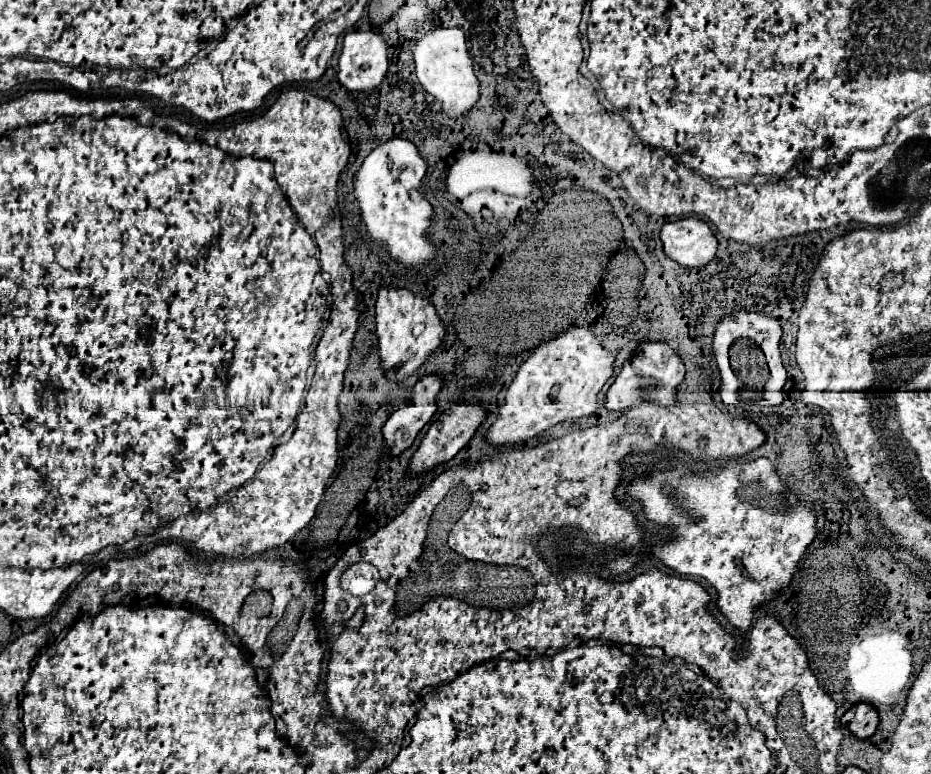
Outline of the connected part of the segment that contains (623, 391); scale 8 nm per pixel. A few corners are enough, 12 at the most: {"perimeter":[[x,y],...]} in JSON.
{"perimeter":[[646,341],[606,393],[608,411],[674,405],[684,363]]}

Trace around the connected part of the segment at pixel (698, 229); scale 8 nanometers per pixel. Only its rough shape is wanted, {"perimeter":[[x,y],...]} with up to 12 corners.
{"perimeter":[[696,217],[662,227],[664,253],[682,267],[716,257],[716,237]]}

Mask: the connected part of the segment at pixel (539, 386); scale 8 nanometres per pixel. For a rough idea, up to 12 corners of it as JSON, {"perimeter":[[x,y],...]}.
{"perimeter":[[590,329],[540,345],[486,431],[520,445],[596,411],[614,355]]}

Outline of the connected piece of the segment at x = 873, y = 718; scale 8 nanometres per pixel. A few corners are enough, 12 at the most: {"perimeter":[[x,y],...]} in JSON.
{"perimeter":[[856,703],[840,723],[856,737],[876,733],[878,711],[868,703]]}

